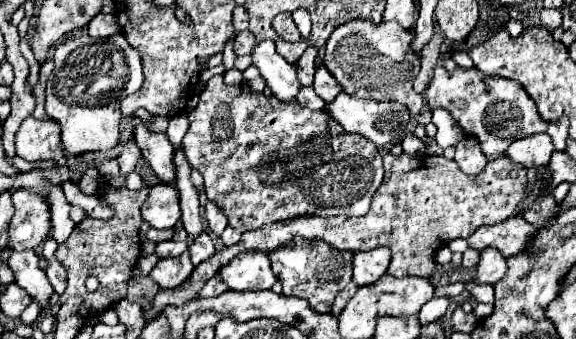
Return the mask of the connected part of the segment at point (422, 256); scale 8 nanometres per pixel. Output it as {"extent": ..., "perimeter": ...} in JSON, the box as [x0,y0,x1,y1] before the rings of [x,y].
{"extent":[144,154,526,320],"perimeter":[[[386,154],[384,156],[384,180],[376,194],[372,196],[370,210],[360,218],[292,218],[290,222],[274,222],[272,226],[262,226],[258,230],[250,230],[242,236],[242,240],[230,248],[218,250],[212,258],[194,268],[192,278],[172,290],[160,290],[152,308],[144,310],[144,320],[154,320],[166,306],[184,306],[190,302],[202,286],[218,274],[222,266],[226,266],[234,256],[250,250],[272,252],[278,246],[284,246],[294,240],[294,236],[302,238],[318,238],[328,242],[338,250],[372,250],[378,246],[388,246],[392,250],[392,262],[388,274],[396,278],[404,276],[422,276],[430,278],[434,274],[434,252],[446,246],[450,240],[468,238],[476,228],[500,224],[508,216],[518,214],[518,204],[526,198],[526,168],[512,162],[506,156],[490,160],[486,168],[476,176],[466,176],[454,160],[446,160],[442,156],[408,156],[400,158]]]}

